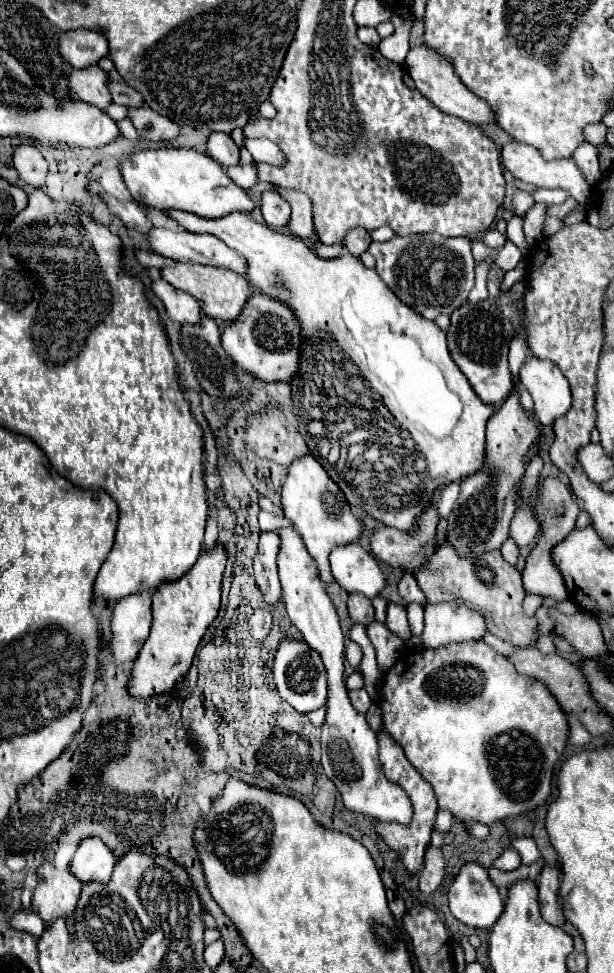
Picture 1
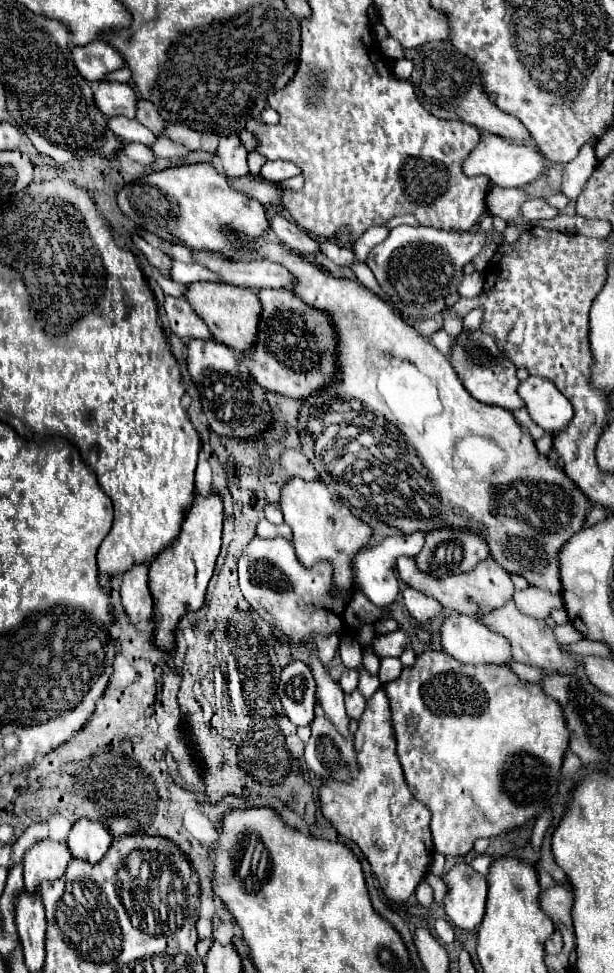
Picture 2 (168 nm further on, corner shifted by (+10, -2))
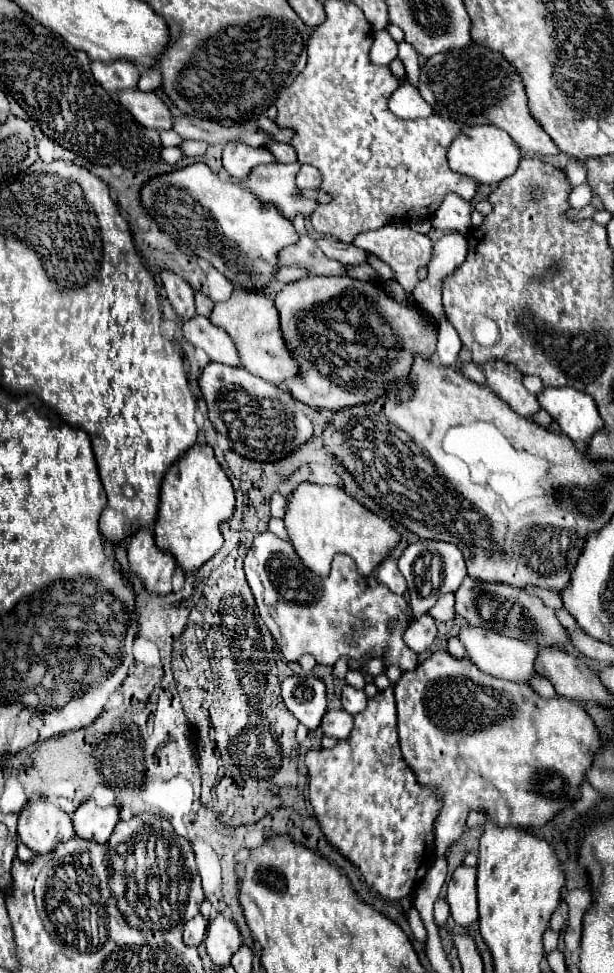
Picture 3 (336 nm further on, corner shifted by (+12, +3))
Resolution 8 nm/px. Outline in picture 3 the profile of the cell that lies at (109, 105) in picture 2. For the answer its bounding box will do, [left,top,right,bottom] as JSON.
[117,89,173,129]

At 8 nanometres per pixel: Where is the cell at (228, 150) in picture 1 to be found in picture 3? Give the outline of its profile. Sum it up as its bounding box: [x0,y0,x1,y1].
[223,143,277,181]

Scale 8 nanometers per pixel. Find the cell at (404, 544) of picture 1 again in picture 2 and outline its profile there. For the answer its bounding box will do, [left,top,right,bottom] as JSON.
[395,556,515,618]

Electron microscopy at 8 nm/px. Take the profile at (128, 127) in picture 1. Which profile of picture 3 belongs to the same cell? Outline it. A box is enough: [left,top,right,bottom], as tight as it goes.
[181,141,207,155]

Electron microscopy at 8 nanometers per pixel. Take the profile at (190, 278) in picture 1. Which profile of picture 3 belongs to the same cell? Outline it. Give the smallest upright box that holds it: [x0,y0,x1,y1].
[211,289,299,391]

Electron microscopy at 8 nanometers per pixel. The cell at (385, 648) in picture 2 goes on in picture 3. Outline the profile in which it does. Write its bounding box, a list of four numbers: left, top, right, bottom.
[405,613,437,653]

